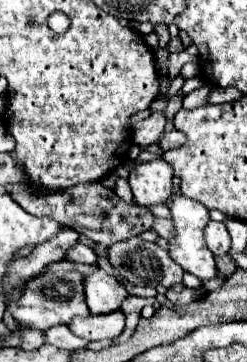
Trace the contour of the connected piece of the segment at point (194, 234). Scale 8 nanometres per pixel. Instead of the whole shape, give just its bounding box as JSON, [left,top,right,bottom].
[168,196,216,282]

